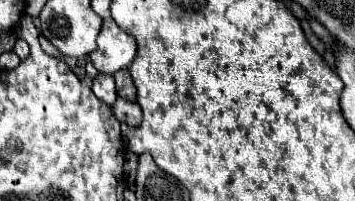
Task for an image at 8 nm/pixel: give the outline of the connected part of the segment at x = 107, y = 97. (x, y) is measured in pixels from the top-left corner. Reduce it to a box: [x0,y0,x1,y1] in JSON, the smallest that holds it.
[91,75,117,107]

